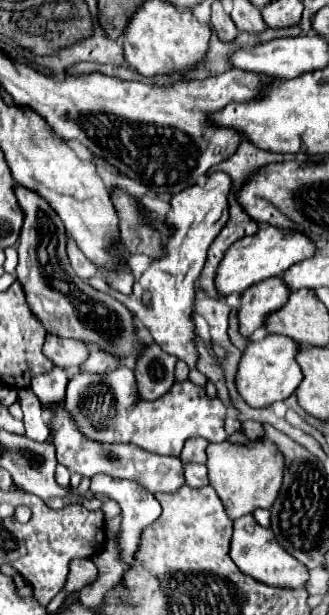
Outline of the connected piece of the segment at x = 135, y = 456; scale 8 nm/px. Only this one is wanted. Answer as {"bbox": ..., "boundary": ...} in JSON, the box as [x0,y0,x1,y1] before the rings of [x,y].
{"bbox":[50,405,184,493],"boundary":[[[58,405],[50,415],[50,425],[54,427],[54,445],[56,445],[56,459],[70,471],[80,473],[82,477],[92,477],[94,473],[108,473],[118,479],[130,479],[140,483],[150,493],[174,493],[184,485],[184,469],[178,457],[164,457],[148,453],[136,445],[102,445],[88,441],[80,431],[74,427],[72,417],[68,411]]]}

